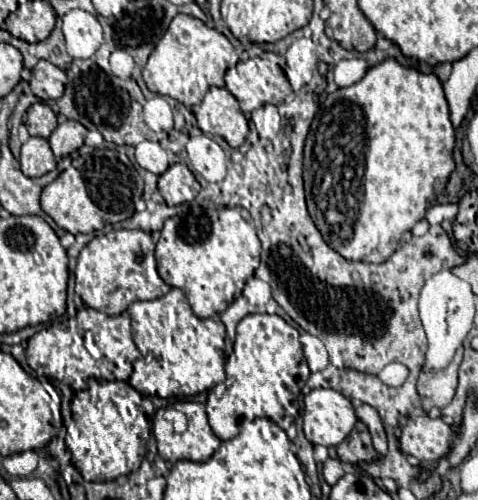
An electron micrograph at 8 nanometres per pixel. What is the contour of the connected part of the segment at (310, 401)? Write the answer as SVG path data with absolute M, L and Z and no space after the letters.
M316 388L304 396L302 418L306 438L322 446L338 446L358 422L352 402L326 388Z

